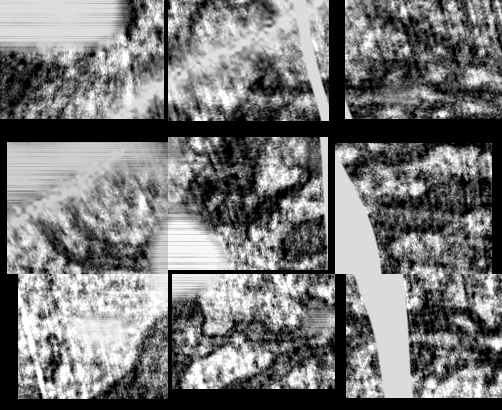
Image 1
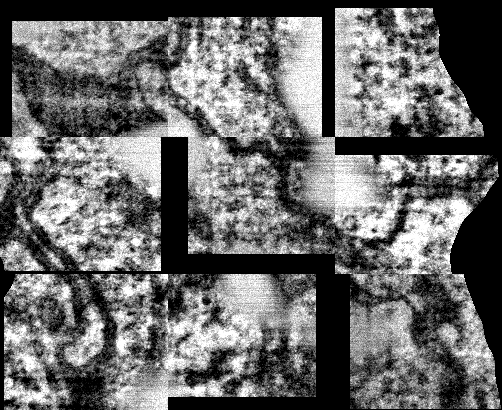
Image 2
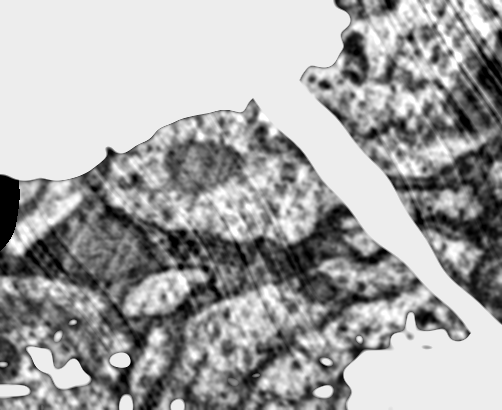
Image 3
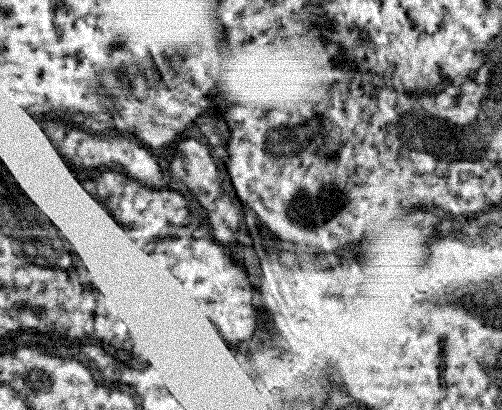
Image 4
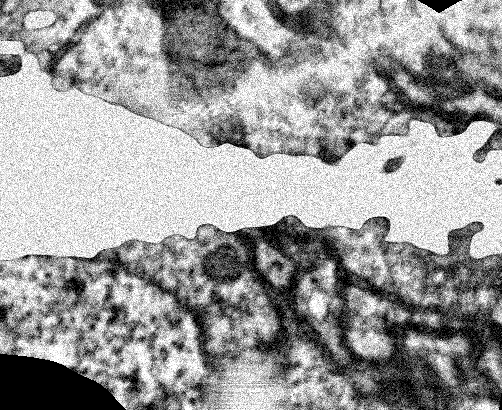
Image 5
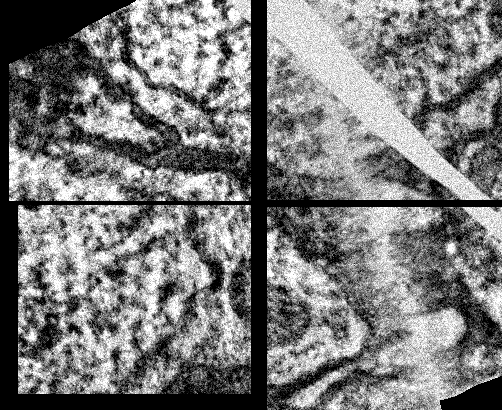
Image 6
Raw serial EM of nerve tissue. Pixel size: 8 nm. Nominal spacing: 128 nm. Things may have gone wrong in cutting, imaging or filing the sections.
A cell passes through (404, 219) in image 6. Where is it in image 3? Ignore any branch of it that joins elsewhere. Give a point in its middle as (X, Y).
(163, 292)

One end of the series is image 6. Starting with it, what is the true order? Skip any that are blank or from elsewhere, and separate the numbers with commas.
6, 3, 2, 5, 1, 4

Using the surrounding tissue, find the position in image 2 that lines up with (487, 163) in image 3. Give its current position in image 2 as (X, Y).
(377, 289)

